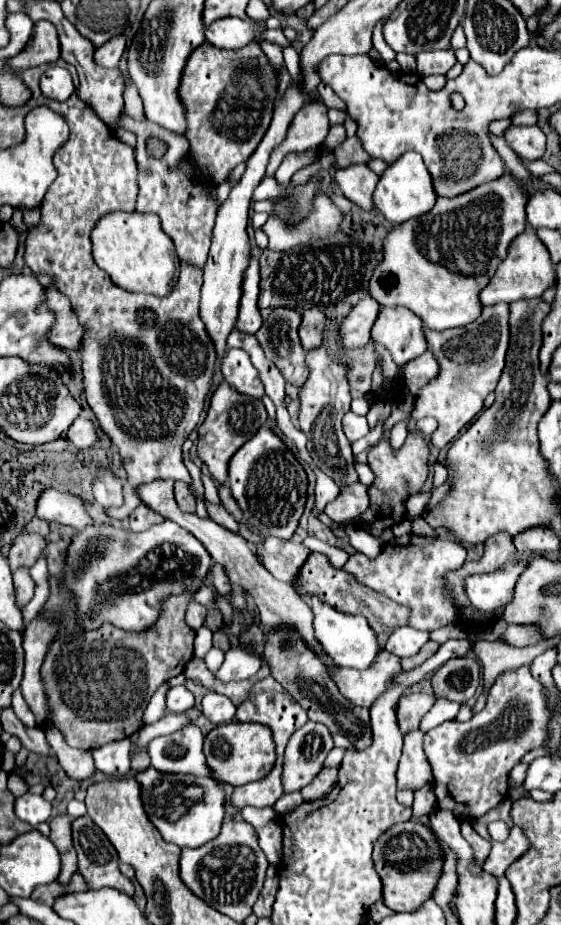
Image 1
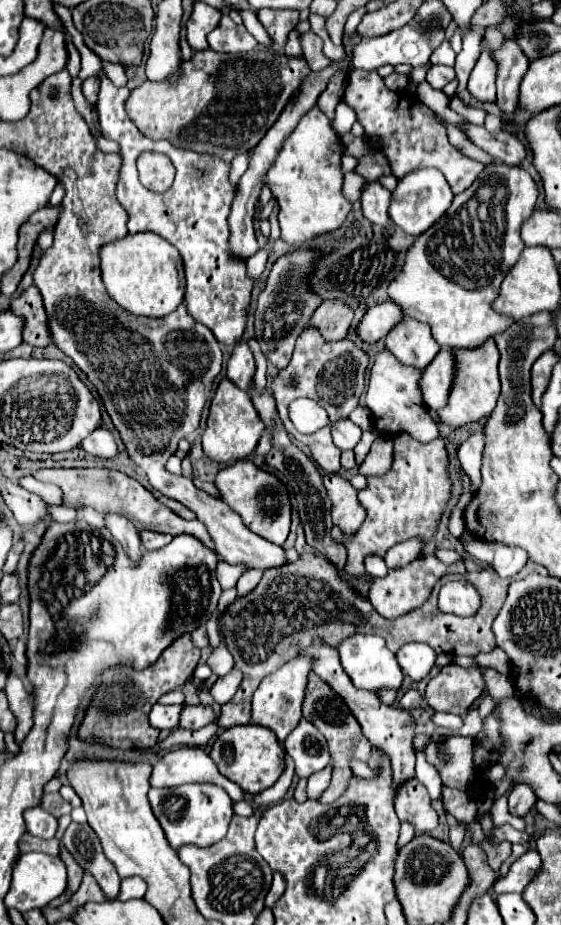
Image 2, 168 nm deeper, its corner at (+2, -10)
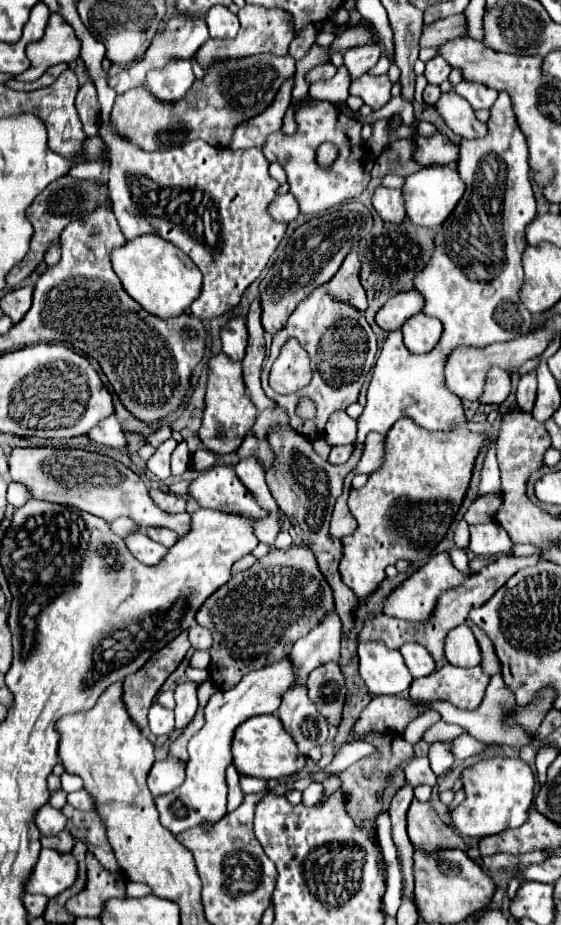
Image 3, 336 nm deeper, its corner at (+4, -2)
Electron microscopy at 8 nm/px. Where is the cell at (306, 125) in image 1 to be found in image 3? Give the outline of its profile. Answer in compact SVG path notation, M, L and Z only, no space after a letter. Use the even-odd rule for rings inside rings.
M316 100L316 104L310 104L310 108L300 108L300 112L294 114L296 120L296 134L288 136L282 130L268 136L264 142L264 156L270 162L278 162L288 176L288 186L294 198L298 200L300 214L322 214L334 209L348 200L356 198L364 192L364 188L370 182L370 176L362 170L362 156L364 156L364 144L360 138L360 122L354 122L346 118L342 112L336 110L326 100ZM332 142L338 146L338 158L328 166L322 168L316 162L316 150L320 144Z

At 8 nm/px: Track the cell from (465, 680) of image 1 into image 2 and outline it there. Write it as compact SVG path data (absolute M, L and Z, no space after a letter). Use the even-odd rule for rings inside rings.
M448 664L428 682L424 698L436 712L452 712L464 716L474 700L484 692L486 682L480 668Z

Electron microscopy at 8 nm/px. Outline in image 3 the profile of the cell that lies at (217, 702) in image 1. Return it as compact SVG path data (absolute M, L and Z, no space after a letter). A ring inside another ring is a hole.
M184 682L174 690L176 700L176 728L182 730L190 724L198 710L198 686L194 682Z

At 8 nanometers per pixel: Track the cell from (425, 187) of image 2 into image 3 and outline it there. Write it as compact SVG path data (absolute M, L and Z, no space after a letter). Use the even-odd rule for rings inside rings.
M434 164L404 178L402 196L404 196L408 220L412 220L414 224L420 224L424 228L436 228L448 218L448 214L452 212L452 208L456 206L456 202L462 198L464 190L466 190L456 168L456 164L446 166Z

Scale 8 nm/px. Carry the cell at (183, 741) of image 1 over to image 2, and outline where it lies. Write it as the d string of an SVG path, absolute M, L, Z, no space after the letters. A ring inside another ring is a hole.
M178 748L168 752L154 764L150 784L154 788L174 788L190 782L206 782L212 780L214 784L222 784L234 802L246 798L246 792L238 788L232 780L222 776L214 764L214 760L200 748Z

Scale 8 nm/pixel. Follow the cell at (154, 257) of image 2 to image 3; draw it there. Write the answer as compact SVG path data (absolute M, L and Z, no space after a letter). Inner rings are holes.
M144 234L136 240L126 242L122 248L114 248L110 256L112 268L120 278L124 290L150 314L160 318L174 318L180 312L186 312L190 304L200 294L202 274L194 262L184 256L174 244L166 242L160 236Z

